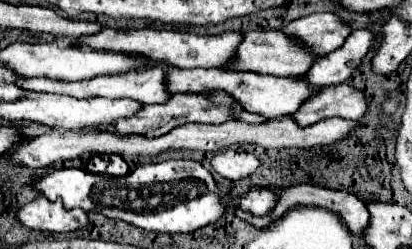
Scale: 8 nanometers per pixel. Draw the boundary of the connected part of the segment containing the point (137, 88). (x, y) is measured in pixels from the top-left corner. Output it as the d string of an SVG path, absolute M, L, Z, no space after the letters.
M147 67L147 69L137 69L129 71L123 75L99 75L91 81L75 81L75 83L65 83L65 81L53 81L53 79L25 79L19 81L23 89L29 91L41 91L41 93L57 93L57 95L69 95L77 99L85 97L109 97L109 99L119 99L119 97L129 97L141 103L165 103L171 95L167 95L167 83L163 83L165 71L161 67Z

